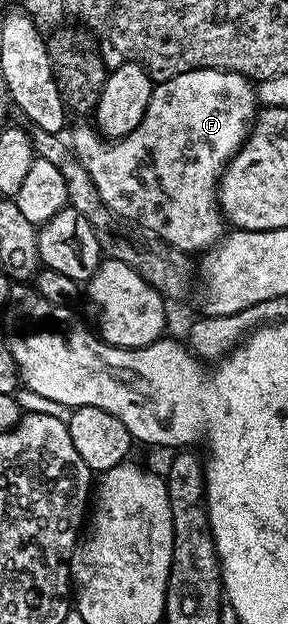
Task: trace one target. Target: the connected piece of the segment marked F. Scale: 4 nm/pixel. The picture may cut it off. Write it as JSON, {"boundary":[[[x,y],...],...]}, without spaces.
{"boundary":[[[191,70],[190,72],[182,72],[182,76],[174,76],[170,80],[161,82],[153,89],[150,104],[144,114],[142,124],[138,124],[138,128],[134,128],[134,132],[130,132],[124,138],[109,140],[96,129],[95,125],[76,126],[72,130],[70,145],[76,159],[82,164],[82,168],[86,168],[86,172],[90,174],[90,180],[94,180],[94,188],[98,188],[98,196],[102,196],[106,208],[110,208],[117,218],[128,224],[137,222],[142,229],[148,230],[144,232],[160,238],[166,245],[178,248],[189,256],[196,256],[216,245],[226,233],[226,219],[220,213],[220,200],[218,197],[220,177],[223,176],[224,170],[231,162],[232,157],[248,141],[248,135],[252,133],[257,113],[256,86],[249,79],[229,70]]]}

